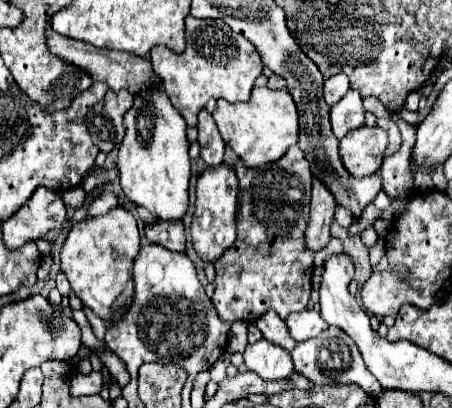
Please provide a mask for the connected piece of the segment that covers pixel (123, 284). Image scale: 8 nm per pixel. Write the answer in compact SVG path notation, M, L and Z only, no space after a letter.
M117 206L103 216L87 216L73 224L61 248L61 270L73 292L99 318L109 320L113 310L129 306L133 300L133 260L139 252L139 226L135 216Z

